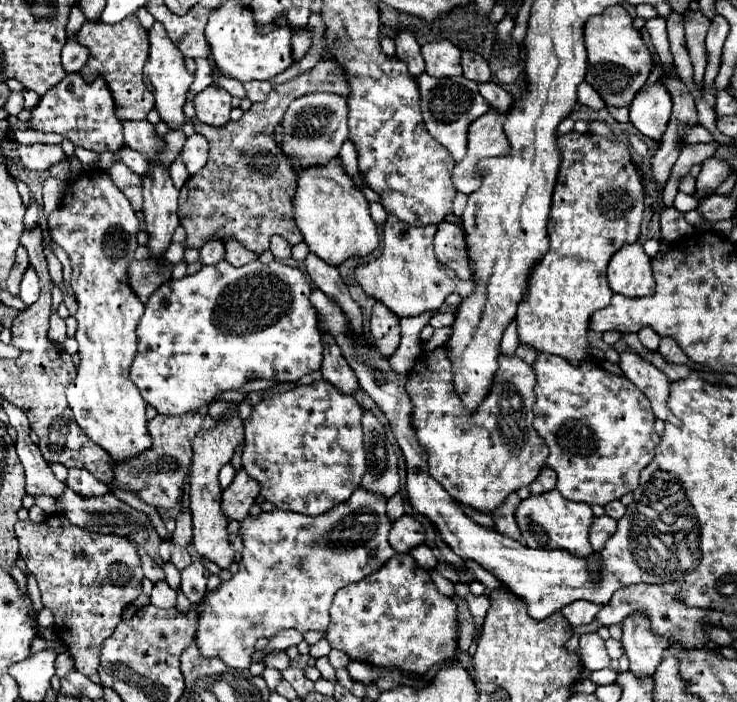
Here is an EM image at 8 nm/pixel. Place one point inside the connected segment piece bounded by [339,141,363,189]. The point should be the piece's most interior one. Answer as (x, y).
(348, 157)

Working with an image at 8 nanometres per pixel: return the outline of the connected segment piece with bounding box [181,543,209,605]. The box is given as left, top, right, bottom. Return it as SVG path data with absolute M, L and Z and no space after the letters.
M187 545L189 555L191 555L191 565L189 569L181 571L181 591L187 595L187 599L197 605L201 601L201 597L205 595L205 585L207 585L207 577L209 571L205 569L205 565L201 563L197 551L193 549L193 545Z

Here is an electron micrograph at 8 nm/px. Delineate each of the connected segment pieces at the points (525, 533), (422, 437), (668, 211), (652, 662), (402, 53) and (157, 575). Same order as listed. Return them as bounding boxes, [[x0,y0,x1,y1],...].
[[517,491,593,557],[407,355,547,513],[659,207,695,243],[621,615,667,677],[395,31,425,77],[143,557,165,583]]

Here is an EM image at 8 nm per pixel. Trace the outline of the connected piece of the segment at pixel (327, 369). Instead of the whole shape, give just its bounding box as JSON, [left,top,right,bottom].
[321,333,359,395]

